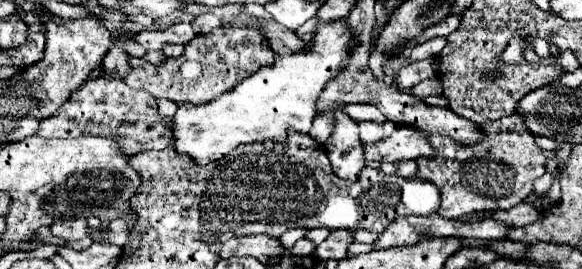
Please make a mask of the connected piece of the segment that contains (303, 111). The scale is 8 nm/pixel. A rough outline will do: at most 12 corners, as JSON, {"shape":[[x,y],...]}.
{"shape":[[344,18],[214,102],[182,104],[172,148],[206,166],[240,144],[308,134],[348,64]]}

